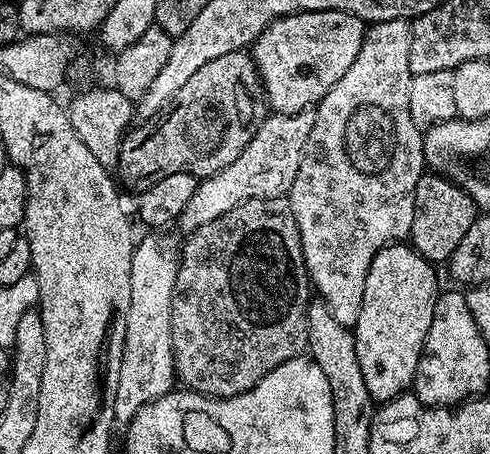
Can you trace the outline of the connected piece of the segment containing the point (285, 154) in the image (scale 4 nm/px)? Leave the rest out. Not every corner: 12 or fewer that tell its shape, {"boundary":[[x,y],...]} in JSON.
{"boundary":[[271,113],[235,161],[198,180],[183,233],[290,192],[315,113]]}

